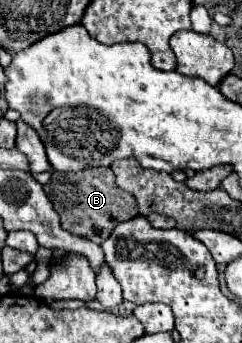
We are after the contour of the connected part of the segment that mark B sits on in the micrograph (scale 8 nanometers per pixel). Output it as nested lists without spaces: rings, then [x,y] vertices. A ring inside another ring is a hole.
[[[93,167],[79,173],[53,171],[49,183],[45,183],[43,189],[61,217],[61,227],[75,235],[89,237],[99,245],[111,235],[111,229],[115,229],[119,221],[139,215],[135,197],[115,185],[115,177],[109,167]]]

